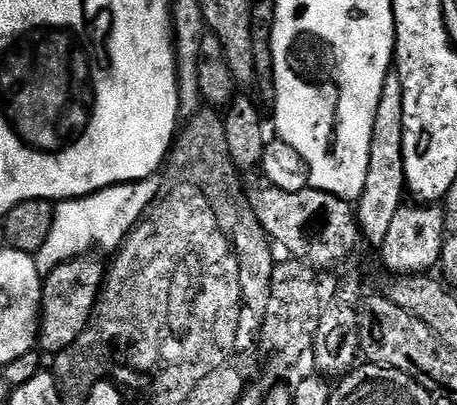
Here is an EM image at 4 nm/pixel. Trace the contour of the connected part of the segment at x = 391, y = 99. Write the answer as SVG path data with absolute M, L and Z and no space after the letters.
M389 76L381 93L380 105L377 107L376 125L374 126L372 153L369 157L368 181L365 192L358 201L358 221L363 236L380 245L392 225L392 217L403 206L406 185L406 162L403 160L403 121L404 121L404 87L401 78Z

